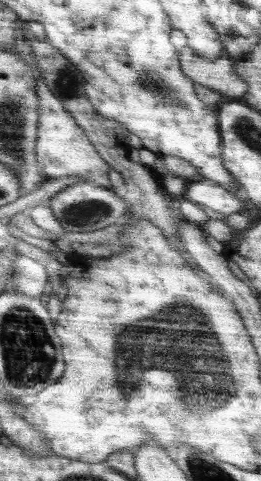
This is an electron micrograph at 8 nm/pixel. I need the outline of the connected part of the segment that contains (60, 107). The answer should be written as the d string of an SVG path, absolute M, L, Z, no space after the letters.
M39 82L41 104L41 125L39 125L38 156L44 171L50 178L64 176L83 177L86 182L99 183L113 189L111 166L98 152L96 144L89 138L86 130L78 123L75 115L67 110L63 101L51 91L46 82Z

